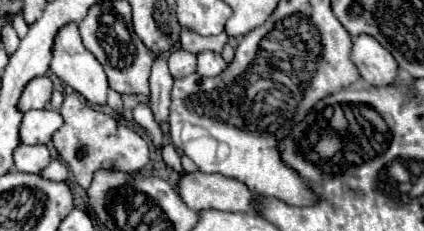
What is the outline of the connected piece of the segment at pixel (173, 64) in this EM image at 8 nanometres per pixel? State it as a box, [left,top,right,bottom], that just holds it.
[168,50,196,78]

